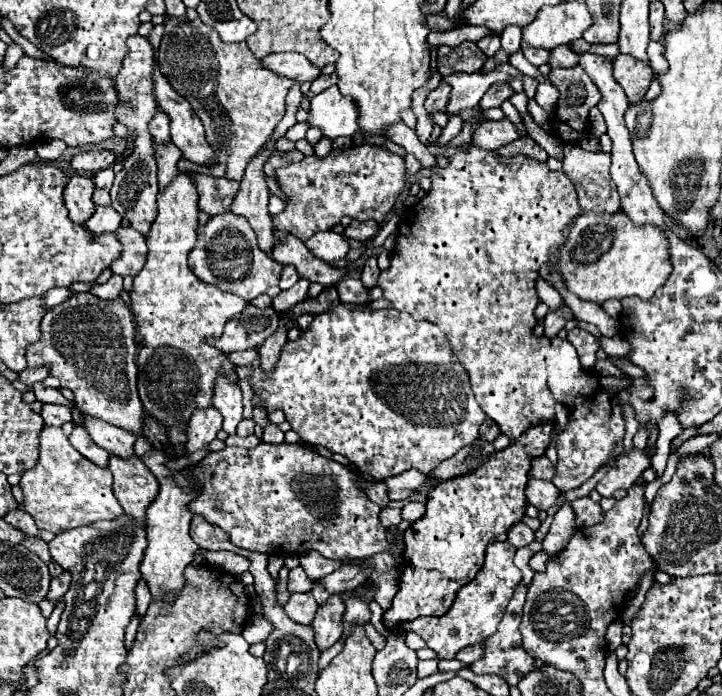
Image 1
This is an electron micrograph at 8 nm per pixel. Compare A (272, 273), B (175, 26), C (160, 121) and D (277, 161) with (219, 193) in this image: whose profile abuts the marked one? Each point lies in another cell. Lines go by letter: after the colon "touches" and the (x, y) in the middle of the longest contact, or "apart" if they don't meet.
A: touches (221, 213)
B: touches (232, 179)
C: apart
D: apart

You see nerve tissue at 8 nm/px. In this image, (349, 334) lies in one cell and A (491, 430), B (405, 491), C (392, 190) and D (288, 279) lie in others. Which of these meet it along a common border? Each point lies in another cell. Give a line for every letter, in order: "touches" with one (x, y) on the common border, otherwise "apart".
A: touches (480, 426)
B: touches (407, 471)
C: apart
D: apart

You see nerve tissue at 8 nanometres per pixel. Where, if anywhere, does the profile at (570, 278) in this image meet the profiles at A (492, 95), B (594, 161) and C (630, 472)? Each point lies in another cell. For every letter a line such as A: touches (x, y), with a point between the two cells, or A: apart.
A: apart
B: touches (601, 212)
C: apart

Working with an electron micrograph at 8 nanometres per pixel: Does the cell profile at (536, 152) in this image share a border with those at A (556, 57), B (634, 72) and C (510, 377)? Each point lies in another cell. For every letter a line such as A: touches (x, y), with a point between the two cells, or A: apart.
A: apart
B: apart
C: touches (520, 153)

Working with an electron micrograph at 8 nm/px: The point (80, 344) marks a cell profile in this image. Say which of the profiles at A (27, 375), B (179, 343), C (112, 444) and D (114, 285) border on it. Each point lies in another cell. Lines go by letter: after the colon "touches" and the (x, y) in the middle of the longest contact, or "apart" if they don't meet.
A: touches (40, 366)
B: touches (137, 378)
C: touches (110, 423)
D: touches (102, 298)

